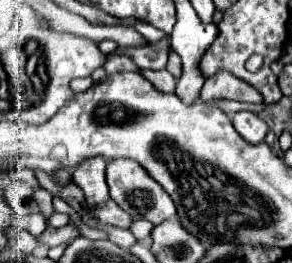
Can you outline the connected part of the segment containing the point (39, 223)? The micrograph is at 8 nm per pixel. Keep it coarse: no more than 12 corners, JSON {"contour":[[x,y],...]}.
{"contour":[[31,214],[19,220],[19,226],[39,236],[45,230],[41,214]]}

